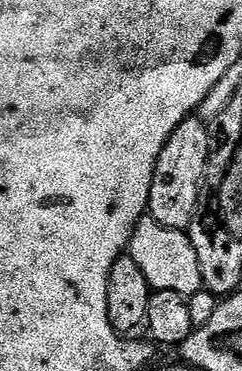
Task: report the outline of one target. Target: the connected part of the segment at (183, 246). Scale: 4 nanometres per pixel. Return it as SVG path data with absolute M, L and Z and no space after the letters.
M143 216L130 237L128 256L136 260L140 272L144 272L144 280L148 280L151 291L176 292L188 300L197 290L203 289L200 260L196 260L196 248L185 230L164 228L156 219Z

